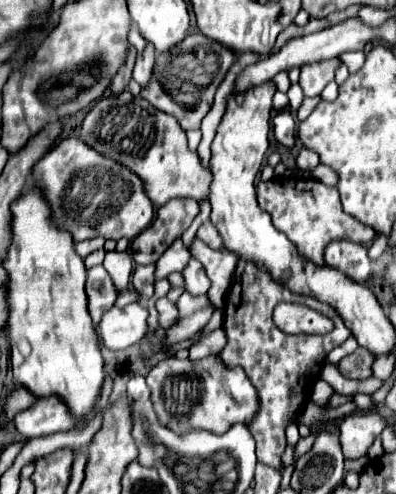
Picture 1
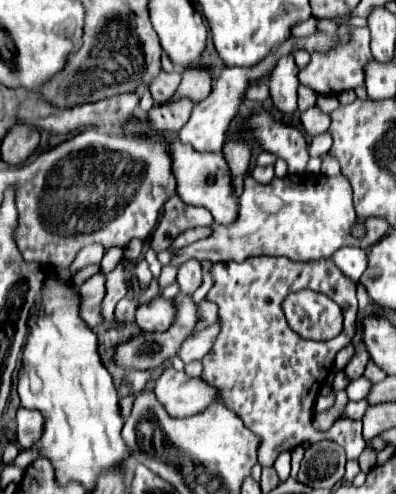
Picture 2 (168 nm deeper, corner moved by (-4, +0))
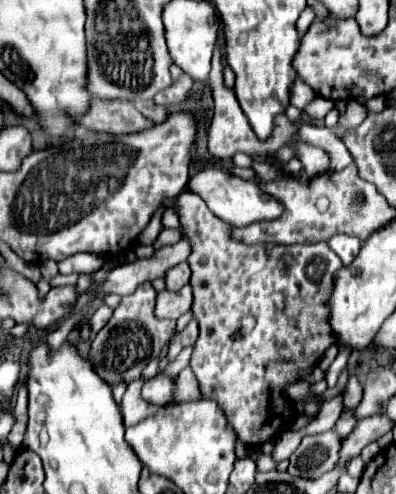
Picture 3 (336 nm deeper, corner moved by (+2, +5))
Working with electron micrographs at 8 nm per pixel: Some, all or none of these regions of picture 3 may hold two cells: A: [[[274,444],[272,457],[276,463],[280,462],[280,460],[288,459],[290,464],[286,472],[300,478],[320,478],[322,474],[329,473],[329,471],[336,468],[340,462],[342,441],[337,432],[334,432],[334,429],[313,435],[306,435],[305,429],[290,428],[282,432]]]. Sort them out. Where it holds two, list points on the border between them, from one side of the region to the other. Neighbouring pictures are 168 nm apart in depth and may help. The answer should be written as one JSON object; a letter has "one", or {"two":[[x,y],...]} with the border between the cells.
{"A":{"two":[[305,434],[297,446],[288,458]]}}

